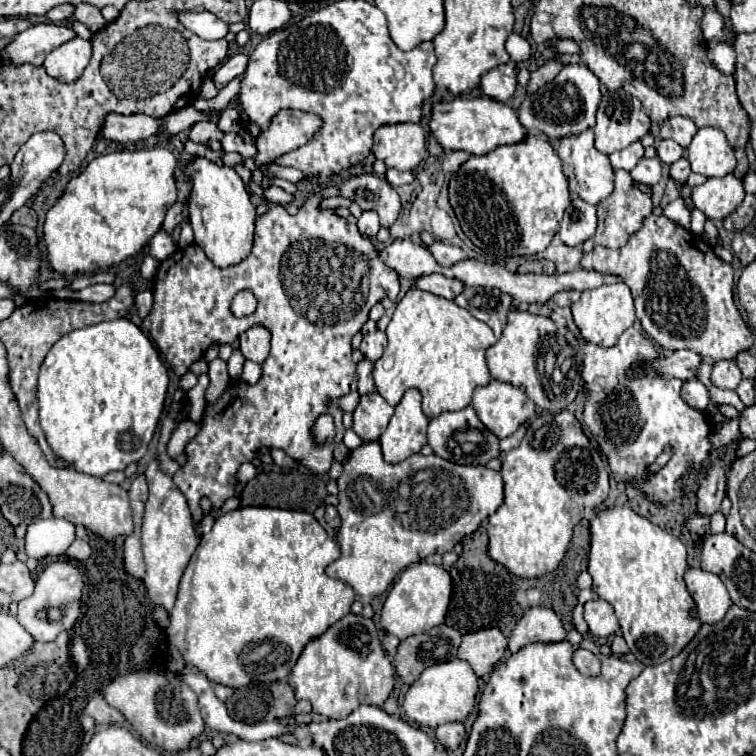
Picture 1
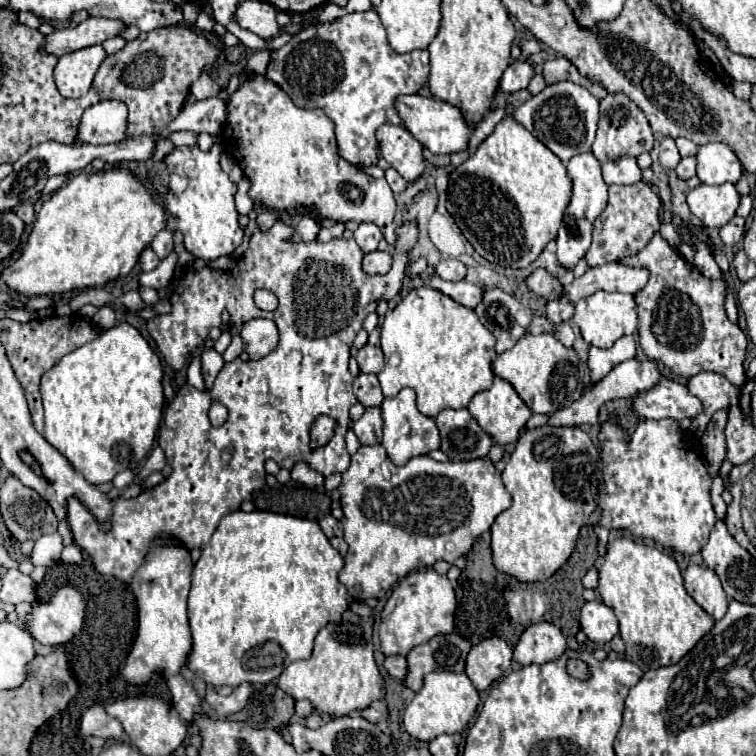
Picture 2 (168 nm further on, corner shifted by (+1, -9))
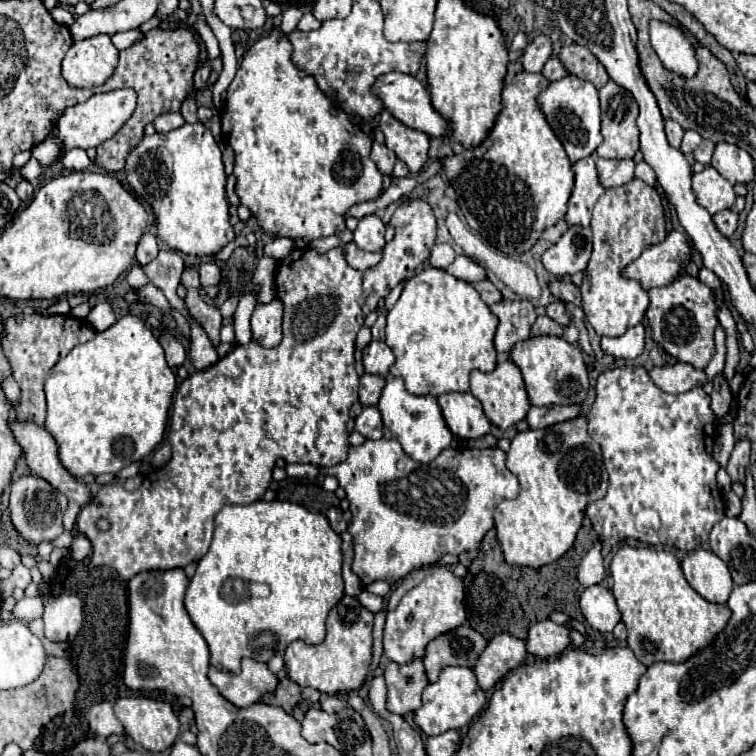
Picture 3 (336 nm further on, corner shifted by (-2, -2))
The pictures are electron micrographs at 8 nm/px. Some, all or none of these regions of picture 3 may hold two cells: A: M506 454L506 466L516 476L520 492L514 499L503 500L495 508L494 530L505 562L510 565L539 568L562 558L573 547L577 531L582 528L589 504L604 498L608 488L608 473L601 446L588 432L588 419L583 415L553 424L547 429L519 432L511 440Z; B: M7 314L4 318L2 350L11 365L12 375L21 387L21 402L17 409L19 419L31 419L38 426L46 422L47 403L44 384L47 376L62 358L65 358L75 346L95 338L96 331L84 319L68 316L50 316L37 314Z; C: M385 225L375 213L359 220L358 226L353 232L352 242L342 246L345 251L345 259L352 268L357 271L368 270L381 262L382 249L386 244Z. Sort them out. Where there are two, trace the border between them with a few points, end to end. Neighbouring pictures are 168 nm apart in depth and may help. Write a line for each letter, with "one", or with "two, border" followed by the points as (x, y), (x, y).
A: one
B: one
C: two, border (352, 242), (362, 249), (369, 251), (381, 250)

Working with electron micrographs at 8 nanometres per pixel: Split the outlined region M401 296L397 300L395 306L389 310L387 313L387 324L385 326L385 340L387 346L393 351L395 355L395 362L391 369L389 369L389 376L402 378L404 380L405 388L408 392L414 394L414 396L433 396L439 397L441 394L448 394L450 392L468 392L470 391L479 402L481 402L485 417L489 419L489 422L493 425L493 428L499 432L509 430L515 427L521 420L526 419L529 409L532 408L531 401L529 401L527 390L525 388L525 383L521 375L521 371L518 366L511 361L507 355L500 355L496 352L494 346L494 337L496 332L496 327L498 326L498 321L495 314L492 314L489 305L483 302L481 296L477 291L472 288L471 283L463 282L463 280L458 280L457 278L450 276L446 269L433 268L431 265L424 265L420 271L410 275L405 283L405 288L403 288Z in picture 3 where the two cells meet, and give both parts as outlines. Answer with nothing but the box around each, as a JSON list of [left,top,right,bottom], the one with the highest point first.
[[385,265,500,397],[470,355,532,432]]

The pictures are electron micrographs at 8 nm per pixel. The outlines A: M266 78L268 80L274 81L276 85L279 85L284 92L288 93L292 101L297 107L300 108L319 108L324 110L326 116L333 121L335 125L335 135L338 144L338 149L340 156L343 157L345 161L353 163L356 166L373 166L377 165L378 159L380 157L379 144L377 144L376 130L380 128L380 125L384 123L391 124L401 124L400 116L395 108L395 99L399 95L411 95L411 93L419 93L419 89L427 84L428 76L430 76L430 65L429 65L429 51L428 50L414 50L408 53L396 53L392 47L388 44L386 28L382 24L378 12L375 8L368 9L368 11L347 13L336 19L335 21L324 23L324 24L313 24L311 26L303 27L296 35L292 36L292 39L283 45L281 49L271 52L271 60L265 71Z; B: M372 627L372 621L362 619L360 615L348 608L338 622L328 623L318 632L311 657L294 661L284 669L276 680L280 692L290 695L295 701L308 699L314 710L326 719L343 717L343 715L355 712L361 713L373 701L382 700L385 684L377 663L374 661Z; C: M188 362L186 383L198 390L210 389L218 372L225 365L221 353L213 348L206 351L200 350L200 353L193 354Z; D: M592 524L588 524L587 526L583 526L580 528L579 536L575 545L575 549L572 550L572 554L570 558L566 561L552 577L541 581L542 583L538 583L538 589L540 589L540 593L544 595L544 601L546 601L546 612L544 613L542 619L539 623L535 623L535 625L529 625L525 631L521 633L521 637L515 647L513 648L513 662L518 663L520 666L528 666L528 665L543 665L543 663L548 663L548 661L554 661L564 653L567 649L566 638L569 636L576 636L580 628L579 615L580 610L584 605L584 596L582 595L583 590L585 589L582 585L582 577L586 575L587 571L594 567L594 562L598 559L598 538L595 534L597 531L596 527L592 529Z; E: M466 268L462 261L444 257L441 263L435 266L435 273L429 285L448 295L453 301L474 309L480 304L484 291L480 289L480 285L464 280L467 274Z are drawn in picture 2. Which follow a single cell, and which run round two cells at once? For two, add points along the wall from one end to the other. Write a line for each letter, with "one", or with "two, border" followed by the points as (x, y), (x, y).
A: one
B: one
C: two, border (200, 353), (200, 372), (206, 388)
D: two, border (539, 622), (551, 622), (565, 638)
E: two, border (434, 274), (445, 280), (463, 280)

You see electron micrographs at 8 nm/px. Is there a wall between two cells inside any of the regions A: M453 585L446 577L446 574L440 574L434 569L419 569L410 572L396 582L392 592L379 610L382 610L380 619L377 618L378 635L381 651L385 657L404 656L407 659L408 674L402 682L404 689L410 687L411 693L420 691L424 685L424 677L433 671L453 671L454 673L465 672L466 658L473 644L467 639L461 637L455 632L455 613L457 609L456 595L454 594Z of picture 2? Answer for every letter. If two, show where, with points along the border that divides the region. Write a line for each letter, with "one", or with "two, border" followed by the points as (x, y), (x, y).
A: two, border (454, 632), (436, 634), (418, 644), (406, 657)

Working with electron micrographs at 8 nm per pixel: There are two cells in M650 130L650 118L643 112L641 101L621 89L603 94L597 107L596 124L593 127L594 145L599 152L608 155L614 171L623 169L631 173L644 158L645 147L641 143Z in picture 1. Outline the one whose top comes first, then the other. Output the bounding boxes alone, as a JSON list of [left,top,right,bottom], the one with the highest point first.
[[593,89,650,155],[608,141,645,173]]

